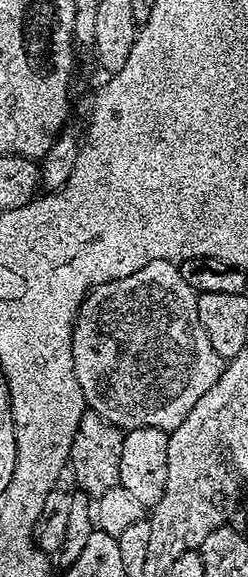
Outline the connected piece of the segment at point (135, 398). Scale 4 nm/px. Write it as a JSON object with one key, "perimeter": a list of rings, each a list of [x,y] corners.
{"perimeter":[[[169,260],[148,262],[136,274],[99,284],[86,293],[74,317],[72,362],[89,411],[121,430],[158,428],[167,434],[188,417],[202,394],[216,386],[224,367],[222,356],[212,350],[200,326],[194,288],[180,278],[178,264]]]}

